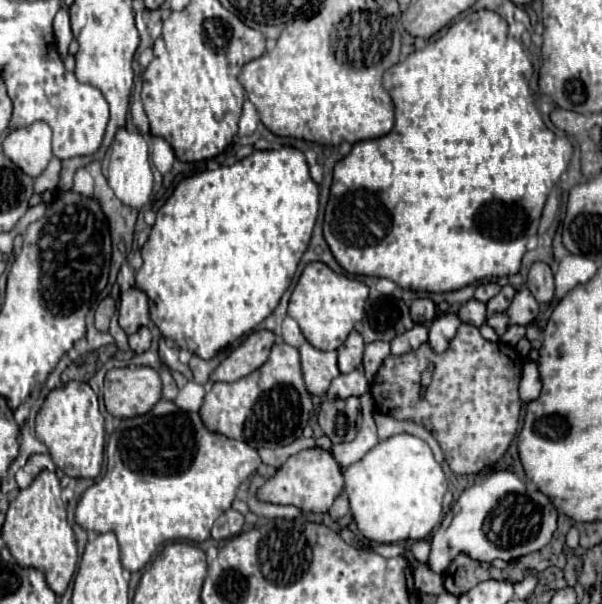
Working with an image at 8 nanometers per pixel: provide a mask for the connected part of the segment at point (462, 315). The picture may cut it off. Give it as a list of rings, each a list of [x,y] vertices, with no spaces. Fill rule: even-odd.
[[[471,299],[471,301],[467,301],[467,303],[461,305],[461,309],[459,309],[457,315],[459,315],[459,319],[461,319],[463,323],[481,327],[481,325],[485,323],[485,303]]]

